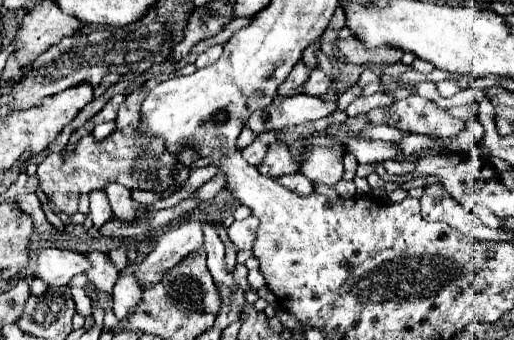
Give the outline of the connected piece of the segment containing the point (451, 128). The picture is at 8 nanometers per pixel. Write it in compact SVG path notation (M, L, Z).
M410 95L406 99L396 101L388 109L388 113L398 117L396 123L390 123L392 127L398 127L410 133L432 135L432 137L454 137L464 129L462 119L452 117L444 109L440 109L436 103L420 95Z

